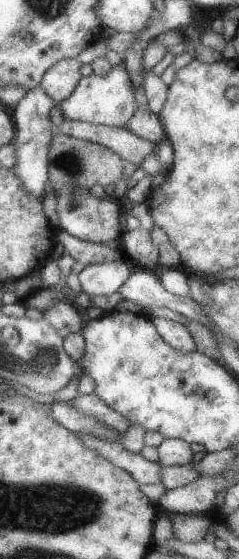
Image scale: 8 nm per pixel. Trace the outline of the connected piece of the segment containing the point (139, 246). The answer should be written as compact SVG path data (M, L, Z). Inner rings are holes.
M142 227L126 231L123 235L121 250L128 259L139 263L145 270L155 270L157 266L157 246L149 237L149 231Z

